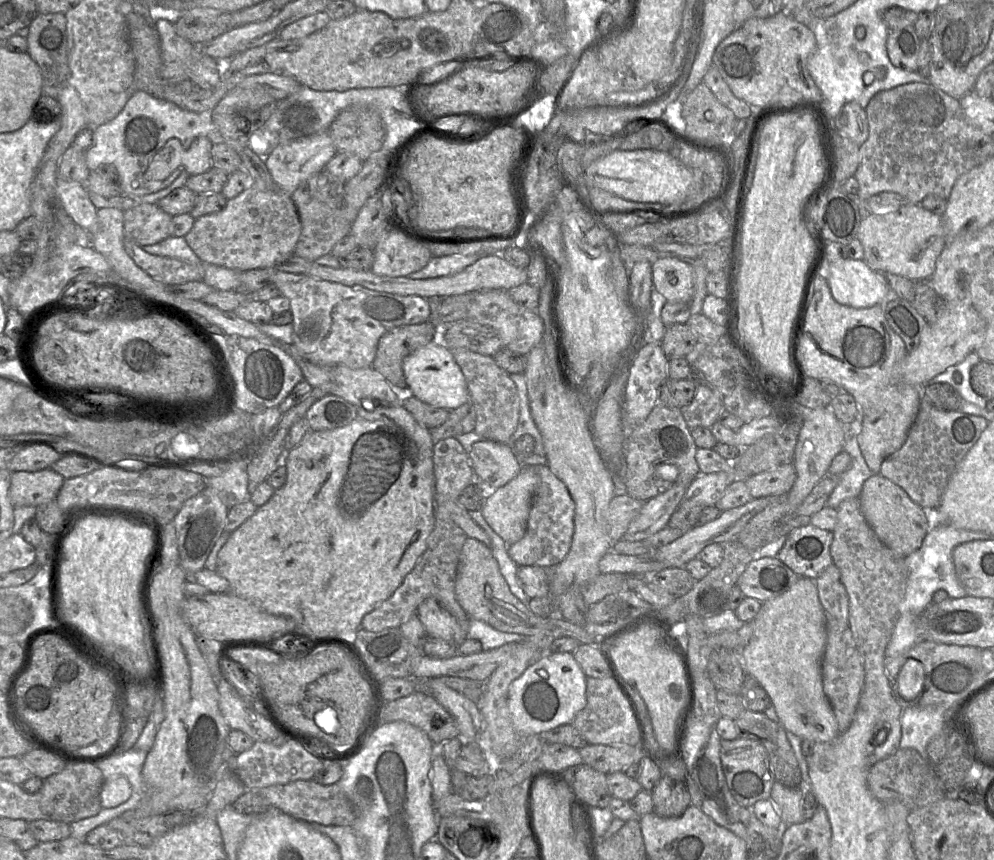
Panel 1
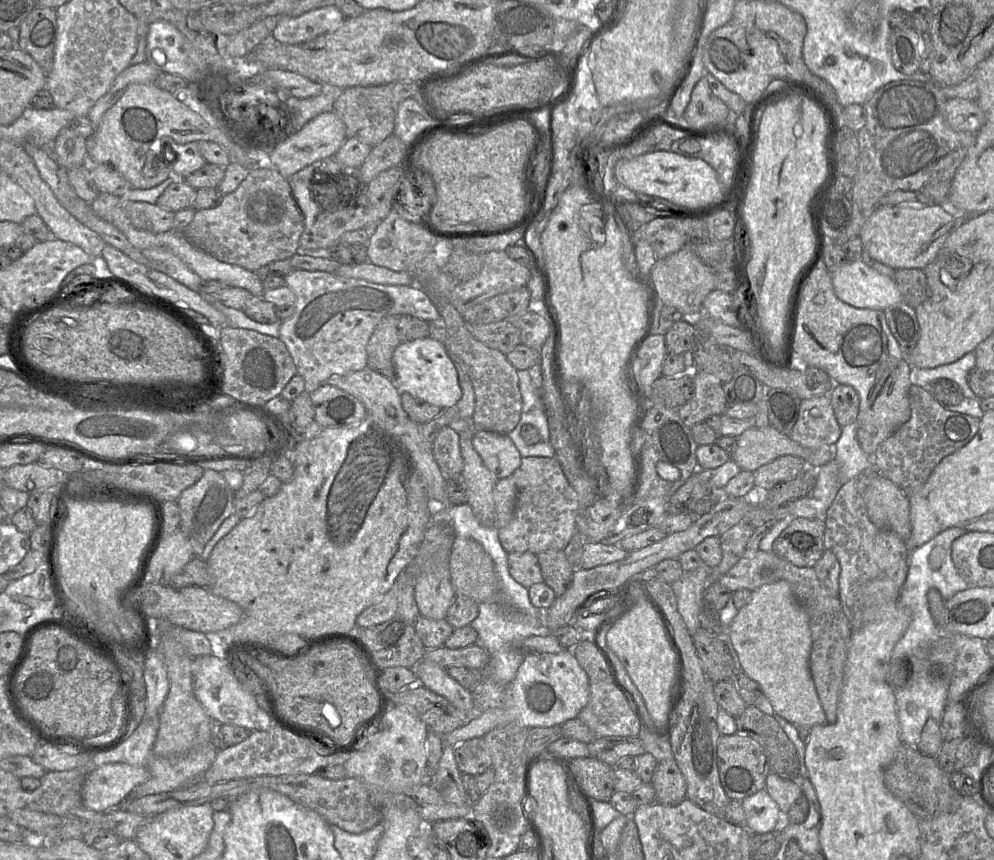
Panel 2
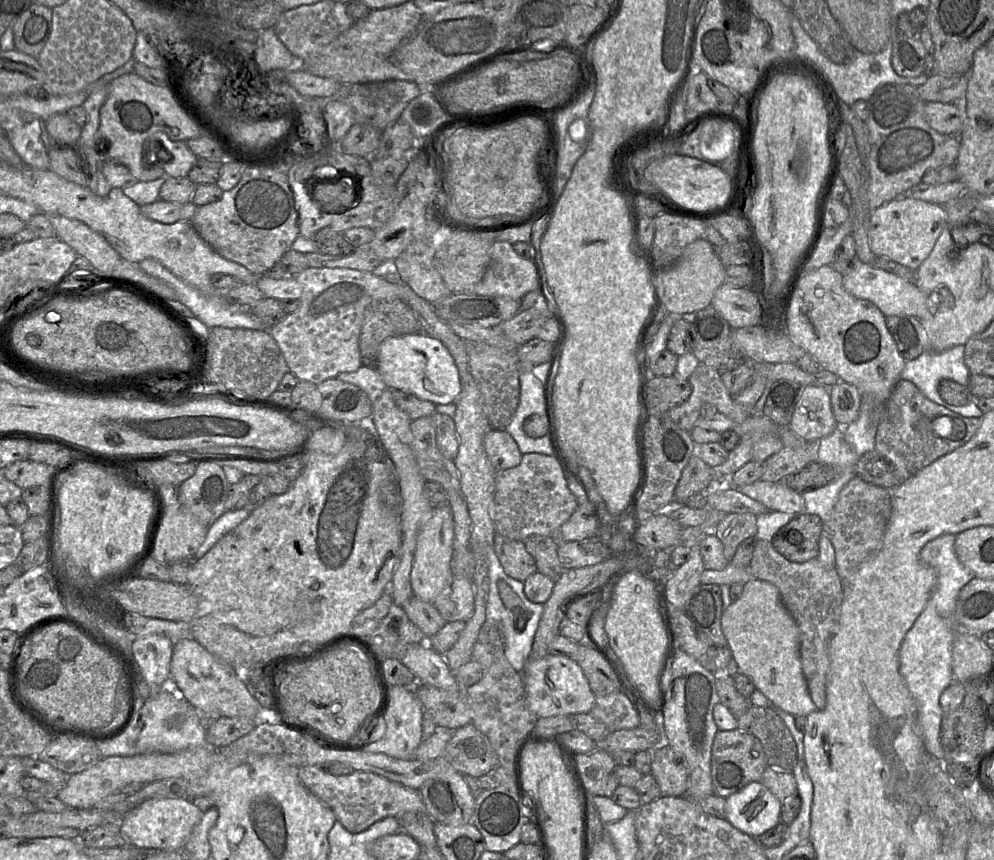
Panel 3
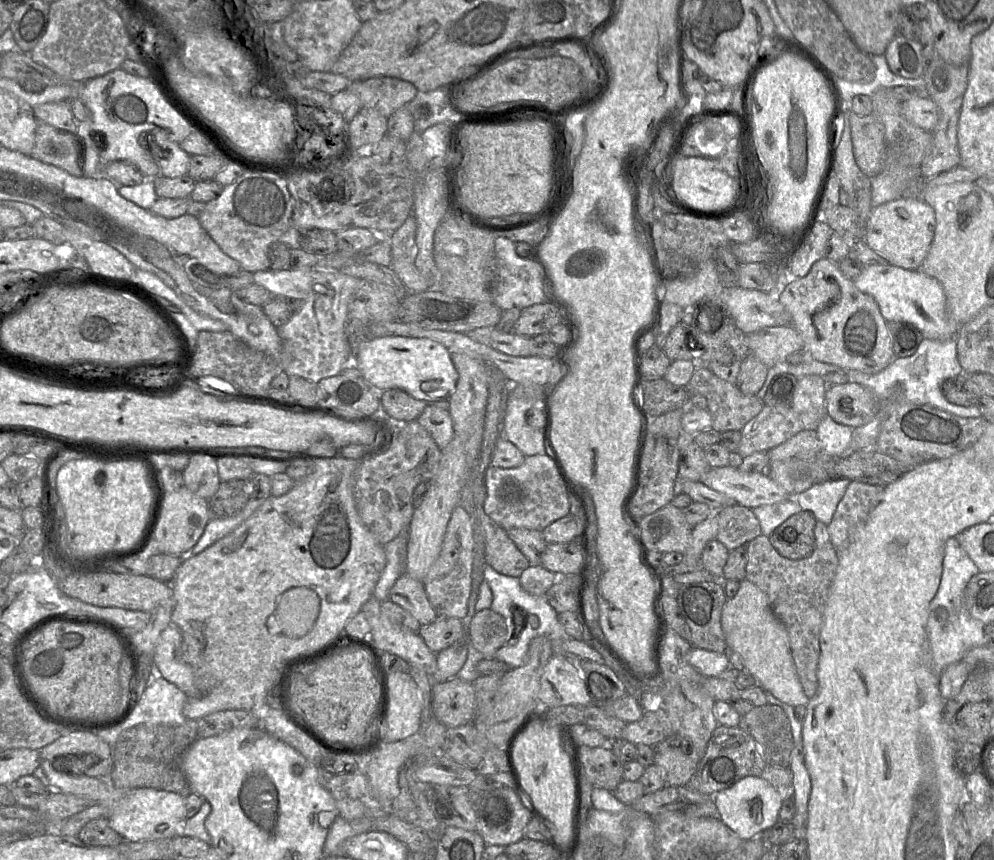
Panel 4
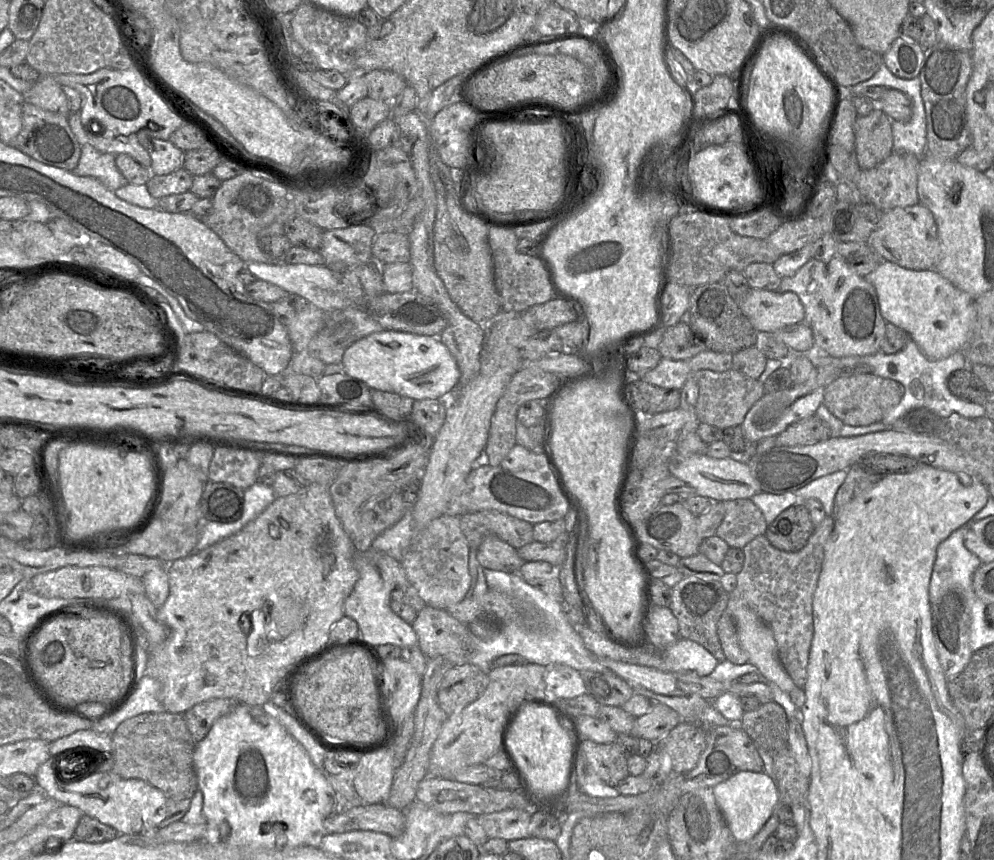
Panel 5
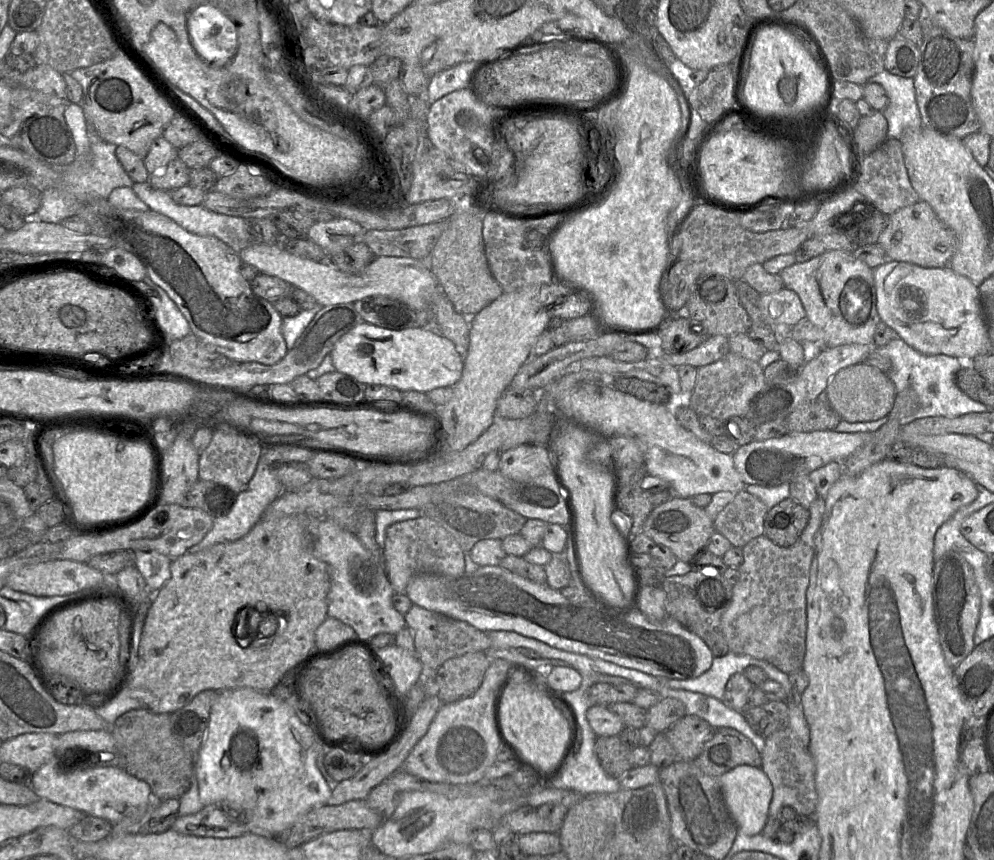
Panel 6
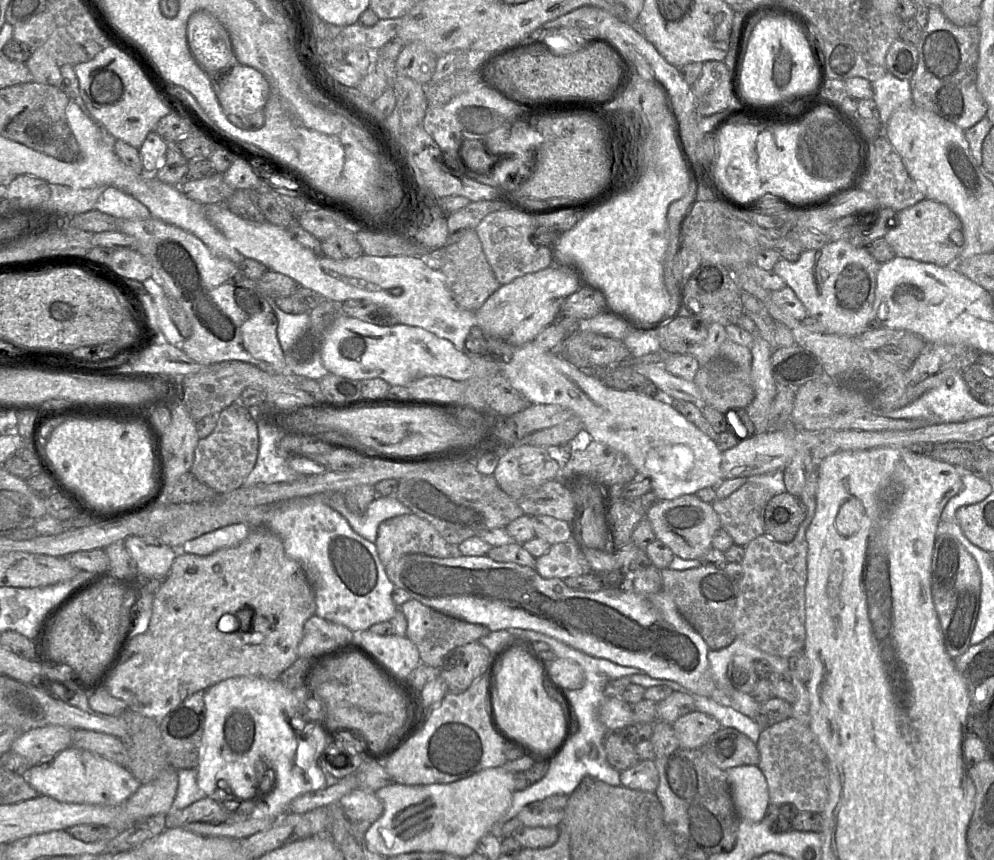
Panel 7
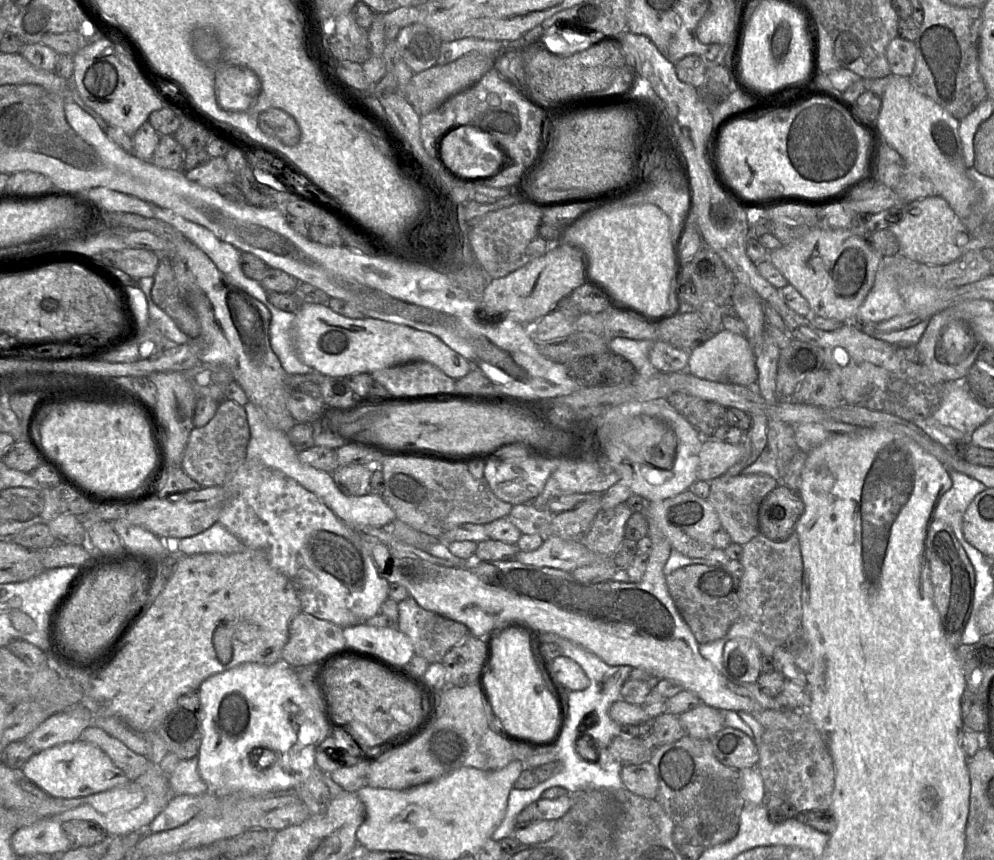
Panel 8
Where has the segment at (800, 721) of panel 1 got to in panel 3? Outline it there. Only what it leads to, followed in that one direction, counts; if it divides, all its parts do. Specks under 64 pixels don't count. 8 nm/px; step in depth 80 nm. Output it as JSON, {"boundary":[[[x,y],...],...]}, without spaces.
{"boundary":[[[759,579],[744,584],[741,596],[723,610],[721,627],[739,672],[751,677],[756,689],[774,706],[793,716],[808,716],[818,710],[802,669],[798,626],[775,585]]]}

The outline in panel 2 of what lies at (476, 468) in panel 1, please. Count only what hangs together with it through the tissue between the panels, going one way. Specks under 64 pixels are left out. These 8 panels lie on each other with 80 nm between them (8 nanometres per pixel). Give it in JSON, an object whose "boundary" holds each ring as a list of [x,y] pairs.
{"boundary":[[[477,431],[472,444],[484,465],[498,480],[512,476],[520,467],[521,455],[508,435]]]}

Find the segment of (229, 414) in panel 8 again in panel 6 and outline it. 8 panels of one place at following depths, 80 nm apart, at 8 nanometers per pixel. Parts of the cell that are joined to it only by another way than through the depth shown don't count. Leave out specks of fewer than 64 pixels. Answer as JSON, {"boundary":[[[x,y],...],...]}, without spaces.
{"boundary":[[[223,429],[214,430],[210,444],[202,453],[199,454],[199,479],[213,481],[238,493],[245,488],[252,479],[261,452],[262,446],[258,441],[251,437]]]}

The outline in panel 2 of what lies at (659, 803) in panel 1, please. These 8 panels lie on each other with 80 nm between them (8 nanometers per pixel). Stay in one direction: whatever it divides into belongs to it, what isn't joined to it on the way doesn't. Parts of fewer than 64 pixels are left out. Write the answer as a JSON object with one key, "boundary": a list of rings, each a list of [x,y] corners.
{"boundary":[[[674,759],[658,762],[651,783],[656,802],[674,806],[687,798],[686,781]]]}

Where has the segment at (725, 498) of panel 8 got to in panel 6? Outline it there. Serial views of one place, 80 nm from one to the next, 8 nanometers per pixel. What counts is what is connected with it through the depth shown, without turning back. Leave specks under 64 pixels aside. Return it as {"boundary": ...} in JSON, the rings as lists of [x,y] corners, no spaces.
{"boundary":[[[744,488],[717,515],[715,531],[727,538],[732,546],[743,548],[764,534],[767,511],[766,505]]]}

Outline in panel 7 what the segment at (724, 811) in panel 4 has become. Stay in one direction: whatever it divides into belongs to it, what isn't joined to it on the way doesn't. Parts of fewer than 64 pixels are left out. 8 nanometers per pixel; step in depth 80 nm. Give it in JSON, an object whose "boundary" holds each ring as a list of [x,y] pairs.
{"boundary":[[[757,765],[738,766],[726,773],[740,818],[762,821],[770,802],[768,784],[760,768]]]}

